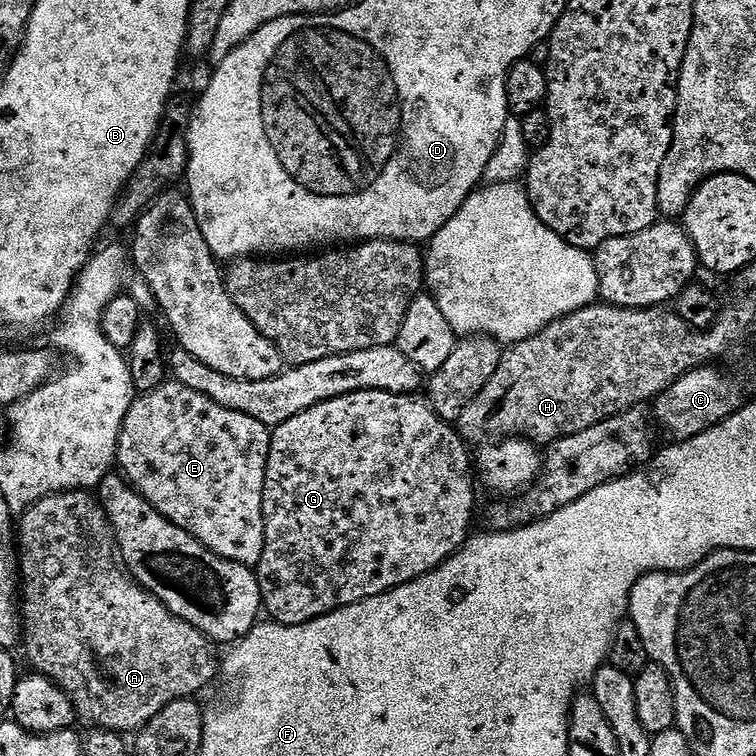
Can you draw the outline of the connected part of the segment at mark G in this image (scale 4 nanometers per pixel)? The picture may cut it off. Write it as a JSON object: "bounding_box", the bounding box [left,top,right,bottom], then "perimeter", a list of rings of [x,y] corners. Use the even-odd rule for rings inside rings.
{"bounding_box":[263,392,476,624],"perimeter":[[[351,392],[333,400],[322,402],[286,422],[275,425],[272,432],[272,445],[266,466],[266,486],[264,487],[264,587],[272,588],[272,592],[284,592],[284,596],[268,596],[263,604],[272,604],[272,611],[267,614],[277,624],[309,624],[328,611],[345,608],[366,600],[369,596],[377,596],[389,592],[433,572],[444,563],[457,548],[465,544],[470,535],[468,527],[472,524],[472,511],[476,508],[476,496],[468,485],[468,476],[460,472],[460,460],[456,457],[456,440],[458,436],[452,432],[447,423],[441,420],[423,399],[415,395],[395,396],[389,392]]]}

